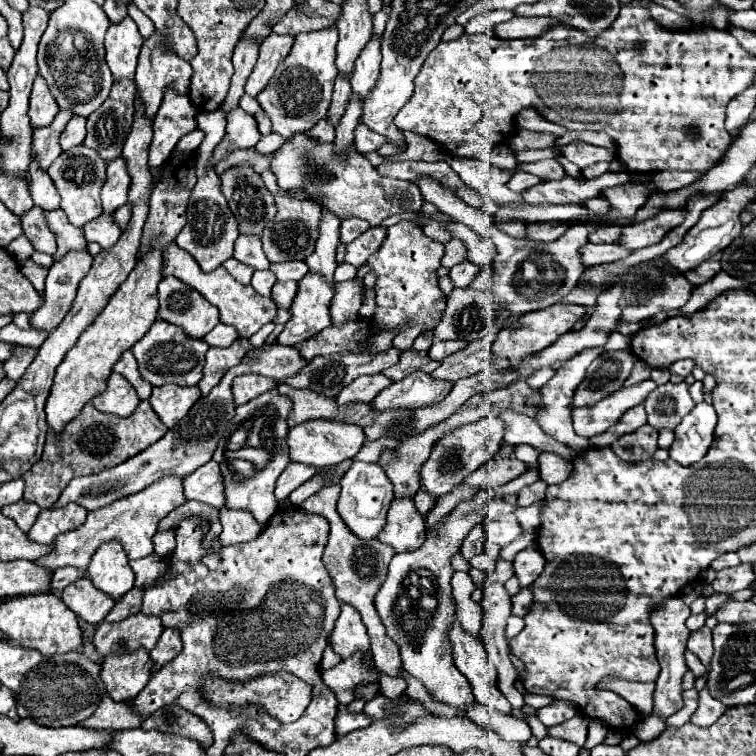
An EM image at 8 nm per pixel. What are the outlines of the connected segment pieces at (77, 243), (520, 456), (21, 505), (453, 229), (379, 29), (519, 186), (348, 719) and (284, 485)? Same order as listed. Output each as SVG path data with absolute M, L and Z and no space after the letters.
M61 208L45 212L45 220L47 220L51 232L55 234L55 240L57 240L57 246L59 246L57 248L57 254L53 256L55 260L59 260L69 250L85 250L87 242L83 238L83 230L81 228L75 228L67 220L67 214Z
M527 444L515 446L515 458L529 464L529 466L537 466L537 456L539 456L539 452L535 448L529 448Z
M19 500L15 504L7 504L5 508L1 508L1 512L5 516L13 518L23 532L29 532L33 526L33 522L35 522L35 518L37 518L37 514L41 512L41 508L35 503Z
M449 224L447 230L453 234L453 238L461 238L467 246L467 260L473 264L491 264L493 258L497 256L495 244L491 240L485 240L483 236L477 236L473 230L465 228L463 224Z
M387 4L387 6L383 6L375 16L373 16L373 34L383 34L383 30L385 30L385 22L387 22L387 18L389 18L389 12L391 12L391 6Z
M515 170L513 176L511 176L511 180L509 180L509 188L511 188L513 192L525 192L525 190L529 190L531 186L535 186L535 184L539 184L539 182L541 182L541 180L539 180L537 176L527 174L527 172L521 172L521 170Z
M339 706L339 714L335 720L335 732L339 736L359 730L359 728L365 728L369 724L371 724L371 720L365 720L365 714L351 714L345 706Z
M291 462L291 464L281 472L281 476L279 476L279 480L277 480L275 498L277 498L279 502L283 502L295 488L299 488L303 482L307 482L315 472L317 472L317 468L309 468L309 466L305 466L305 464L293 464L293 462Z

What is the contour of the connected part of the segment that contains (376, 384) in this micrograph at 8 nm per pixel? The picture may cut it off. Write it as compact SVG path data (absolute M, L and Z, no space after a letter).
M375 374L375 376L361 376L357 380L353 380L349 386L345 386L341 390L341 394L337 396L337 404L343 408L345 404L355 404L355 402L365 402L369 404L383 388L387 388L391 382L383 376L383 374Z

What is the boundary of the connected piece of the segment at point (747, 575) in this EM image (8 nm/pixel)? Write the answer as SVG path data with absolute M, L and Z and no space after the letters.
M739 564L735 568L719 570L717 572L717 578L713 580L711 586L715 588L715 592L731 594L731 592L737 592L737 590L749 588L751 582L755 582L755 576L753 576L751 566L749 564Z

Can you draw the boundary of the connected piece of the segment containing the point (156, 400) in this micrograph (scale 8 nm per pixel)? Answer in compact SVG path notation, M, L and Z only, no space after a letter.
M161 386L153 388L149 402L159 414L167 428L173 428L181 418L187 416L191 406L201 398L197 386Z

